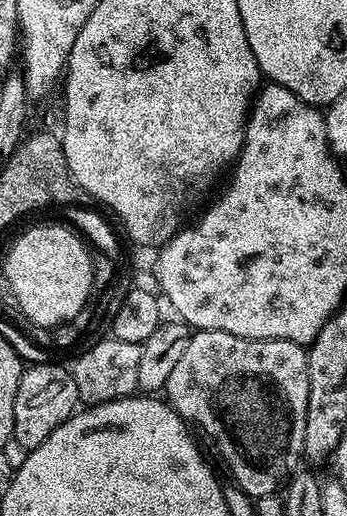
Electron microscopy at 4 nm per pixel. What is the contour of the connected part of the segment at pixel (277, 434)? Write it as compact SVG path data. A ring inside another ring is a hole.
M196 331L190 345L186 345L178 365L170 372L170 381L166 381L163 394L166 396L167 403L181 415L185 423L192 425L196 422L212 438L213 445L220 450L220 455L224 458L229 473L232 474L231 482L235 486L241 487L248 495L259 497L277 494L287 484L293 472L301 466L304 438L306 437L306 413L308 412L308 398L310 397L308 357L301 344L285 339L247 339L225 331Z

